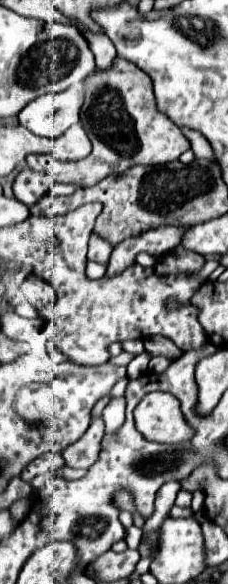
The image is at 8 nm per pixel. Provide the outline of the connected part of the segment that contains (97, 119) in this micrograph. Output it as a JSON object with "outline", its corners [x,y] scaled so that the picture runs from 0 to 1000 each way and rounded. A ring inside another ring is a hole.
{"outline":[[[504,98],[478,118],[417,118],[364,142],[364,187],[355,211],[390,228],[408,259],[346,276],[250,276],[197,262],[145,262],[118,269],[118,283],[145,293],[197,293],[232,310],[329,313],[338,320],[399,320],[469,300],[539,296],[583,283],[706,283],[768,276],[829,255],[820,235],[794,221],[689,190],[671,146],[654,128],[610,122],[583,108]]]}

